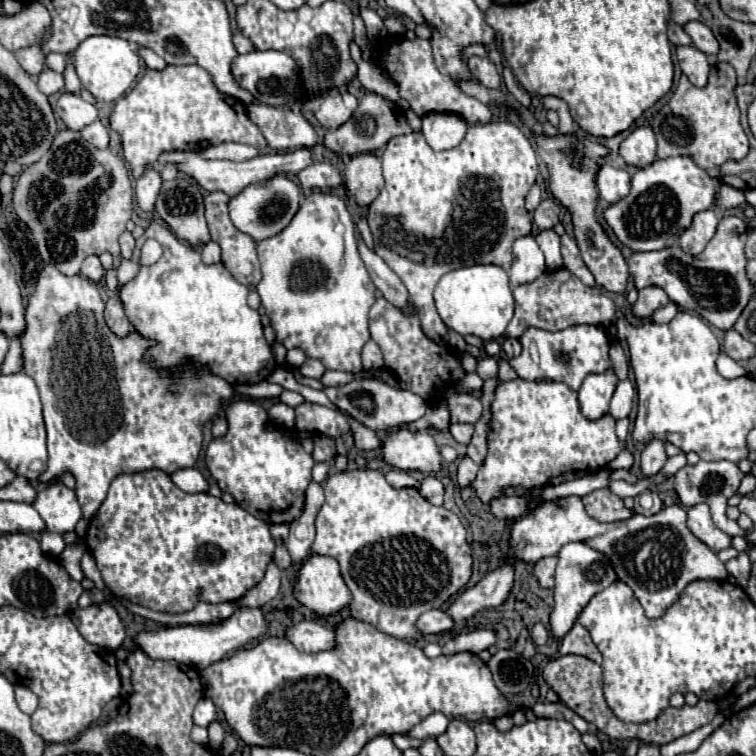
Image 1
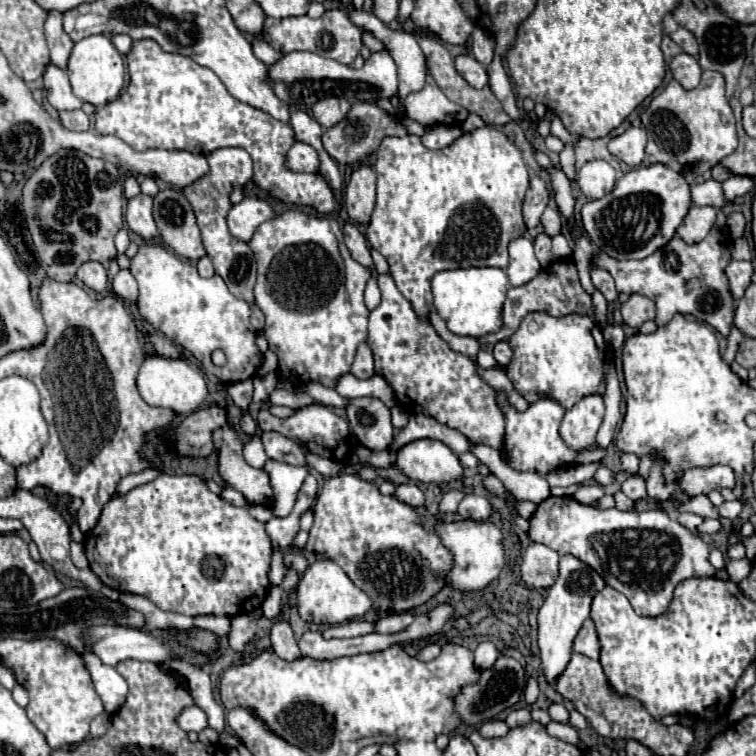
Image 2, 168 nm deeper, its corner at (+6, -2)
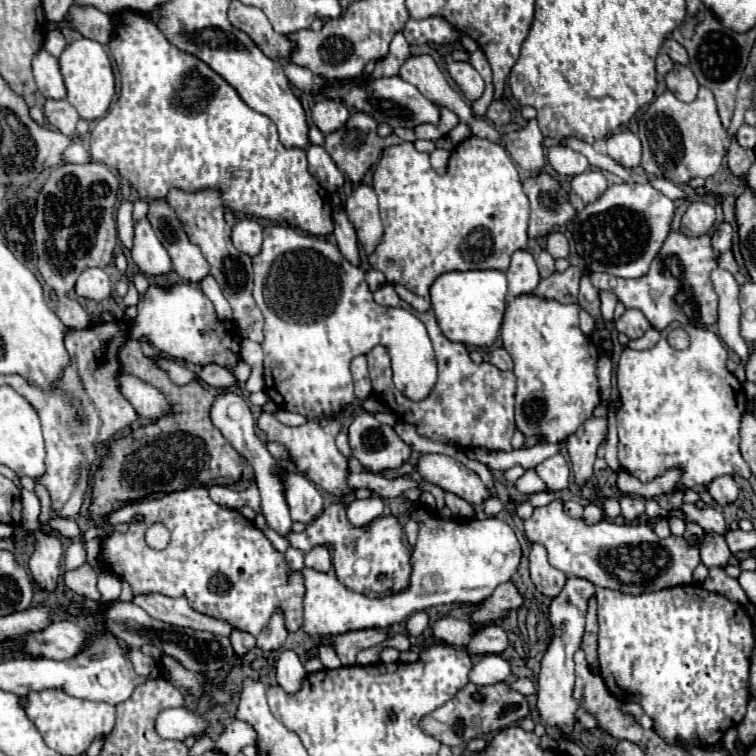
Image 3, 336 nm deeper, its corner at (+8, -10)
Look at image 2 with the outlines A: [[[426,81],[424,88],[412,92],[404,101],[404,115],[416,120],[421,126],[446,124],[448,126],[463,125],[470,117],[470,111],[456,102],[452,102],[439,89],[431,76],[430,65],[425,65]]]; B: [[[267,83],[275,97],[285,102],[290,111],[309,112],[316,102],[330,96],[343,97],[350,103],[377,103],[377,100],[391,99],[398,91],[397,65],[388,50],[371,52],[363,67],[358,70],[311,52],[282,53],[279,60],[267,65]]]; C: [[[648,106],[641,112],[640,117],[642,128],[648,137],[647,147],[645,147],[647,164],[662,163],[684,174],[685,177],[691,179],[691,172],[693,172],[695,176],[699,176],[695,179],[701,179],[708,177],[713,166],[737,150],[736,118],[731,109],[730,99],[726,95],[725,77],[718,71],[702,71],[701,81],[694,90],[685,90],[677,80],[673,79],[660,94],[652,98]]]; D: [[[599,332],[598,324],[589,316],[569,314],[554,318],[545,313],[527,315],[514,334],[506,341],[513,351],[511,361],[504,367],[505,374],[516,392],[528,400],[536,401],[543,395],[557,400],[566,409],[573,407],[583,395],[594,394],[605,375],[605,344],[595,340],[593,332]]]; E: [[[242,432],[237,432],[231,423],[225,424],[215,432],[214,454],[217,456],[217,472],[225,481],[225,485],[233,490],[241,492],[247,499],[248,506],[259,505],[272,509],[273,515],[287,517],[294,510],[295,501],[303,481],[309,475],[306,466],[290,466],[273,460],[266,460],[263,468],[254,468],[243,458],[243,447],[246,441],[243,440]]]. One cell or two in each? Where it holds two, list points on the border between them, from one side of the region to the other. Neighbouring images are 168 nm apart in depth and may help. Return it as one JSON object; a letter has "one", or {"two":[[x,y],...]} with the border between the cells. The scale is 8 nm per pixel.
{"A":"one","B":"one","C":"one","D":"one","E":{"two":[[264,467],[274,493],[272,508]]}}

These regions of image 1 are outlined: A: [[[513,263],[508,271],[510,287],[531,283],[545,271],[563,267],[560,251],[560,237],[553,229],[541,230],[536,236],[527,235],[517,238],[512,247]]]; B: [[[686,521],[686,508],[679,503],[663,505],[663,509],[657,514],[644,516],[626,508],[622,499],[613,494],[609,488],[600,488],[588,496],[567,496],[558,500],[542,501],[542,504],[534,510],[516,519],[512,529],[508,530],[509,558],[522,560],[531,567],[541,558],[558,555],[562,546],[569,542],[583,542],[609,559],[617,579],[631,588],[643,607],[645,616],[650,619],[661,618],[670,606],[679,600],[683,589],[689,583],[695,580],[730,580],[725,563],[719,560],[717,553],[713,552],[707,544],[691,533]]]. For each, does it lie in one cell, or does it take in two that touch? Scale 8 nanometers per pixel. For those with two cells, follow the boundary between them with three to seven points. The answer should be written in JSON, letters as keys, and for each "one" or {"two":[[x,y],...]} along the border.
{"A":{"two":[[535,236],[536,244],[544,257],[546,270]]},"B":{"two":[[582,497],[581,501],[584,509],[592,517],[600,521],[624,519],[633,514]]}}

